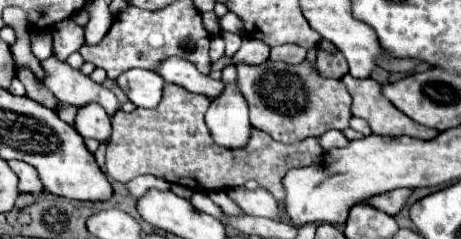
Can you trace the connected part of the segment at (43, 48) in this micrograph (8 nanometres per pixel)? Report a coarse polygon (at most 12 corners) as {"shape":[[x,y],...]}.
{"shape":[[32,31],[32,53],[44,61],[52,53],[48,31]]}

